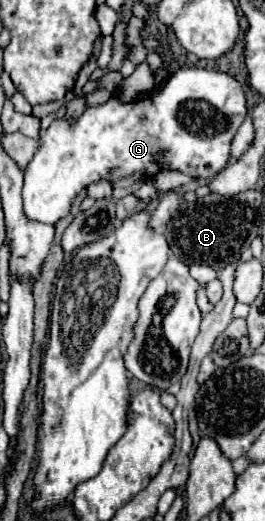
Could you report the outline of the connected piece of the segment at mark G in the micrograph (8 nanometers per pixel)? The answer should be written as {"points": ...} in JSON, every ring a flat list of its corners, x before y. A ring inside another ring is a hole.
{"points":[[190,66,174,72,166,80,166,86,158,88,156,94,150,92,148,96,130,104,120,104,118,98,112,96,106,104,98,108,86,108,76,124,68,124,66,118,56,120,46,132,40,130,40,152,34,154,28,170,24,172,24,216,34,222,56,224,70,212,74,196,88,184,104,176,116,180,136,170,142,170,146,176,154,176,158,170,170,168,180,170,192,178,210,180,228,166,230,144,246,116,246,92,244,86,232,74,220,72,216,68]]}

